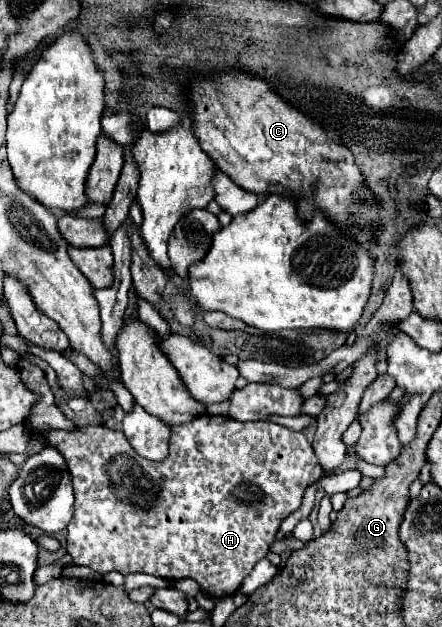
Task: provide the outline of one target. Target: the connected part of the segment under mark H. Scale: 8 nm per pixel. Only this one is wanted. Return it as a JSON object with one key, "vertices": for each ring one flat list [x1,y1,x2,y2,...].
{"vertices":[[203,414,203,416,199,416,199,418,195,418,187,424,171,428,169,456,161,462,143,460,131,448,131,444,123,436,123,432,117,432,117,430,111,430,111,428,105,428,105,426,81,426,75,432,49,430,43,444,59,448,59,452,65,456,65,460,69,464,69,472,71,472,71,480,73,480,73,488,75,488,75,514,73,514,71,524,67,526,67,552,73,556,73,564,89,566,91,570,95,570,99,574,117,570,123,576,133,574,133,572,145,572,145,574,161,576,161,578,167,578,167,580,191,578,199,584,199,588,205,594,215,596,215,598,235,594,235,590,241,586,243,578,251,572,255,562,261,560,269,552,269,546,275,540,275,534,277,534,281,522,301,506,303,492,323,476,323,468,321,468,311,444,303,436,303,432,293,432,285,426,279,426,279,424,271,422,271,420,265,420,265,422,235,422,227,416]]}

